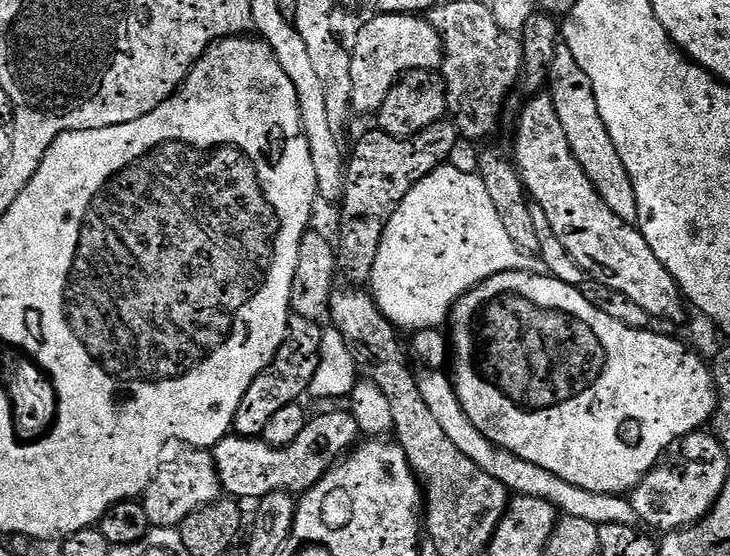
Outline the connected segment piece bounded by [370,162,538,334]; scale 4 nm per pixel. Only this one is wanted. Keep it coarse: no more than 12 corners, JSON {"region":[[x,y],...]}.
{"region":[[449,162],[382,234],[370,295],[439,329],[486,278],[527,272],[480,175]]}

